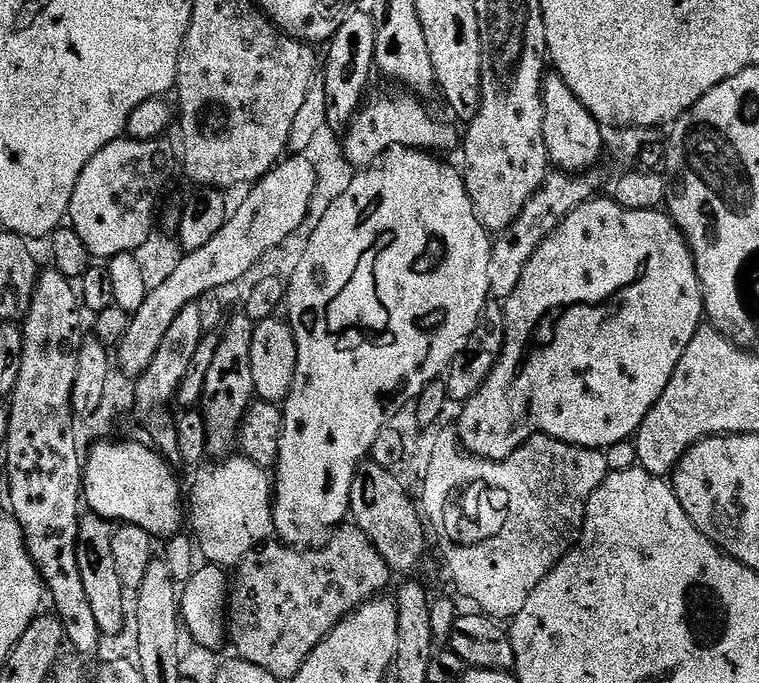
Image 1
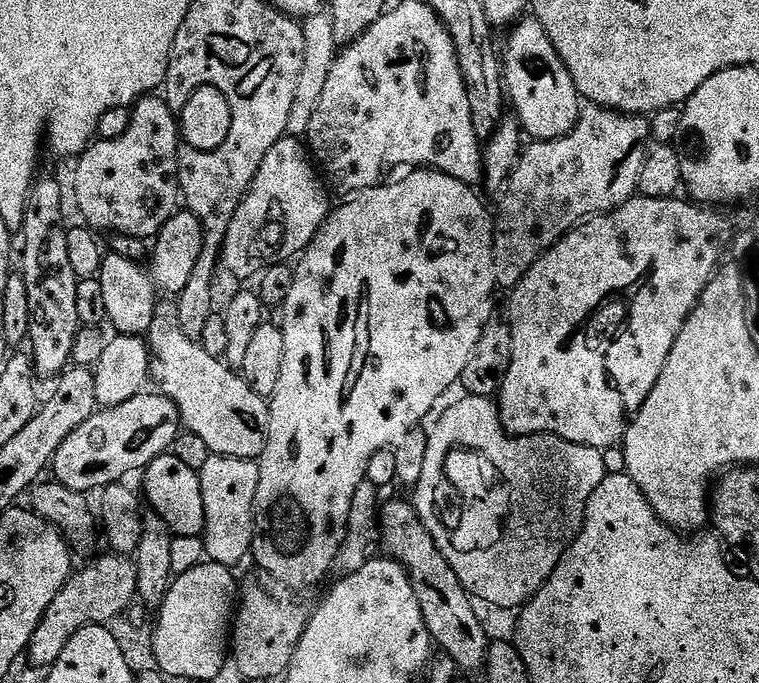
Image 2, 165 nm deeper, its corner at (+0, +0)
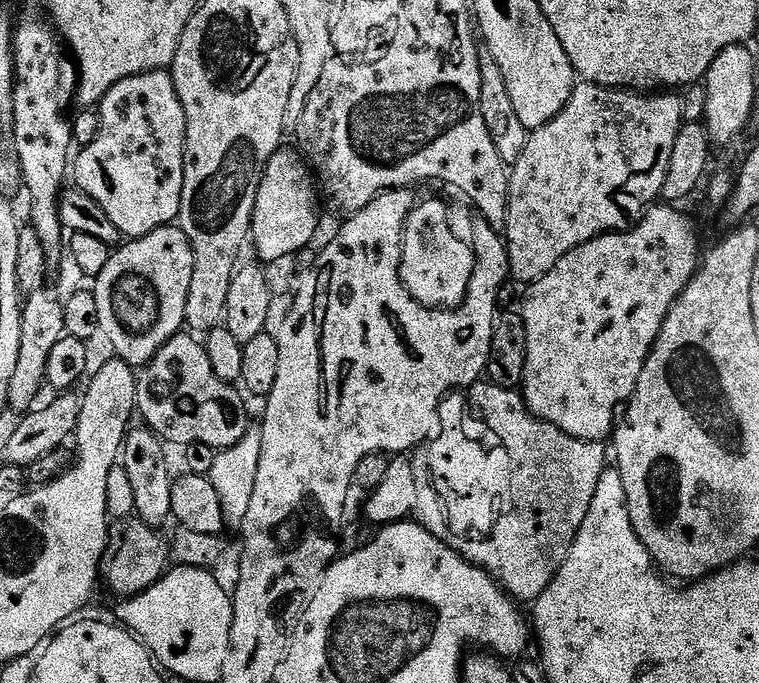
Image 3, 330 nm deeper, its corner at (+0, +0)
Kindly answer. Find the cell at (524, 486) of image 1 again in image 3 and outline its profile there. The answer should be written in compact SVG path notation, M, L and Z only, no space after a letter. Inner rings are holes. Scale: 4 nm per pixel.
M491 382L485 383L485 385L485 388L480 392L482 401L474 390L467 394L449 395L440 406L439 434L433 436L411 457L414 478L418 482L418 502L414 516L419 523L424 525L426 530L430 530L430 534L437 536L443 544L453 548L458 555L463 556L465 560L469 560L476 567L483 568L513 600L535 602L548 589L550 582L566 562L576 541L576 535L582 530L582 522L586 522L586 514L590 514L590 502L594 502L594 490L598 490L598 478L602 478L606 467L603 448L605 445L594 440L579 440L566 434L558 426L548 424L545 420L539 420L537 416L533 416L528 411L528 405L525 404L523 395L519 391L511 388L498 388ZM482 403L487 404L490 408L498 406L502 410L502 424L492 424L492 428L496 428L496 436L478 436L478 442L476 442L476 440L470 440L470 436L466 436L466 426L470 424L470 412L480 408Z

